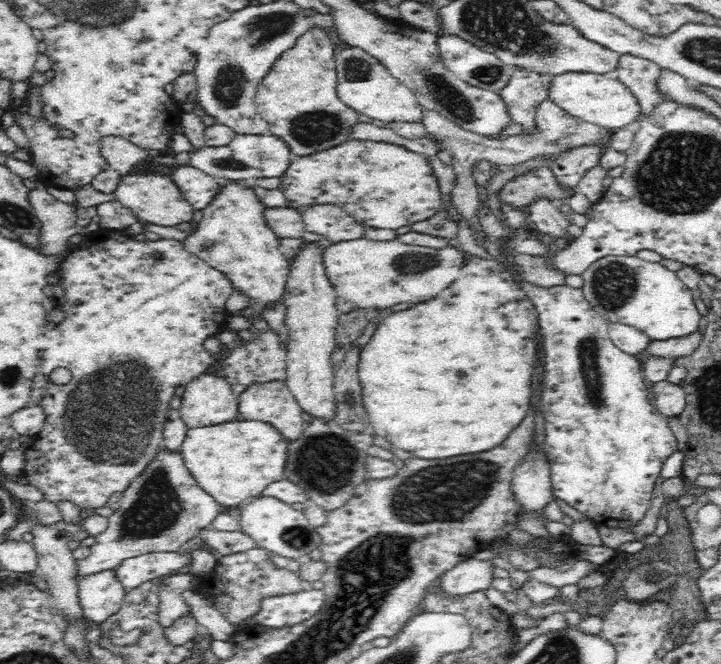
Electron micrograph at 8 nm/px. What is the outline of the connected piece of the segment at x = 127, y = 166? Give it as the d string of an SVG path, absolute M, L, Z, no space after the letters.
M115 135L100 138L99 154L109 168L119 175L128 174L136 164L150 158L140 146Z

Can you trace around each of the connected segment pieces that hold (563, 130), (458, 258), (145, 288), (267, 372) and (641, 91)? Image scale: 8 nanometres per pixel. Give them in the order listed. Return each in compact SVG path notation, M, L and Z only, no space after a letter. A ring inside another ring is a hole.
M550 96L543 99L538 105L534 121L534 127L525 130L523 134L510 135L502 140L490 140L455 126L451 120L443 118L438 111L422 107L420 123L423 124L427 135L434 138L442 150L448 151L452 155L452 165L456 173L456 188L454 188L452 200L463 216L474 223L473 228L477 238L479 234L484 234L484 232L479 232L481 227L475 223L478 219L477 210L481 203L477 191L478 186L473 178L473 168L478 162L488 162L492 166L519 166L539 162L549 166L560 161L566 154L574 153L577 150L595 150L596 158L600 159L611 146L614 134L612 129L580 121L554 103Z
M364 237L356 240L334 243L326 252L326 270L333 282L340 299L352 302L358 309L374 308L380 312L384 308L392 308L404 302L426 302L440 294L446 286L458 276L466 260L466 254L459 248L448 246L442 250L433 248L402 244L397 238L386 241L372 241Z
M100 229L87 236L85 243L71 250L62 272L66 310L72 312L66 312L66 320L46 334L50 346L42 352L42 374L48 382L39 404L47 417L42 432L27 451L23 474L29 484L45 493L45 500L70 500L79 507L102 508L110 496L123 493L159 455L174 390L190 384L214 364L214 356L204 344L228 327L226 303L233 290L222 273L208 268L206 262L186 250L185 241L138 241L120 229ZM154 254L162 257L156 259ZM56 368L68 368L72 382L57 385L50 381L49 374Z
M272 330L258 334L253 340L238 345L223 361L223 371L235 395L239 395L252 385L261 385L274 381L283 381L287 374L288 349L281 344Z
M633 54L619 55L616 65L616 78L619 78L640 99L644 114L648 114L654 104L661 102L655 96L654 82L660 76L662 67L653 60L634 56Z

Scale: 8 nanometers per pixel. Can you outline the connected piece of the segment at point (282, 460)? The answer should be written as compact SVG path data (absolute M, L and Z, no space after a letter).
M232 421L212 426L187 426L180 444L187 476L220 506L242 506L267 486L282 481L286 466L286 440L274 427L258 421Z

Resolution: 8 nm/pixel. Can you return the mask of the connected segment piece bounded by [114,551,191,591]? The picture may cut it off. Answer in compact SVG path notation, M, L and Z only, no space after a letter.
M187 551L176 553L150 553L127 558L114 570L114 581L127 591L148 580L160 580L191 562Z

